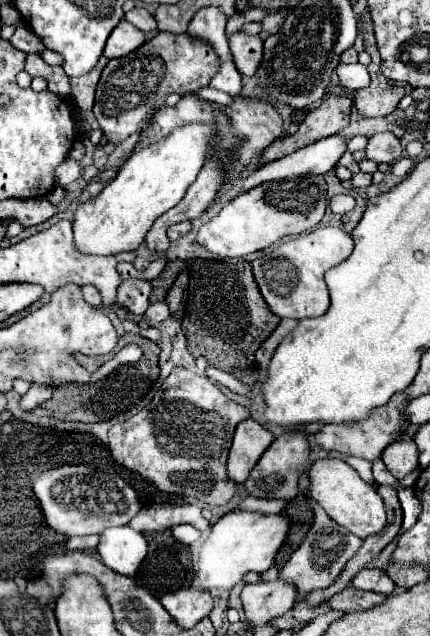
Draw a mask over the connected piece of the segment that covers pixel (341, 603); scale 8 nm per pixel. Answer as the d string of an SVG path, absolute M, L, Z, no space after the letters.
M350 585L330 599L330 607L336 611L342 611L342 613L356 613L356 611L366 611L370 607L376 607L384 601L386 601L386 595L382 595L382 593L358 591Z

